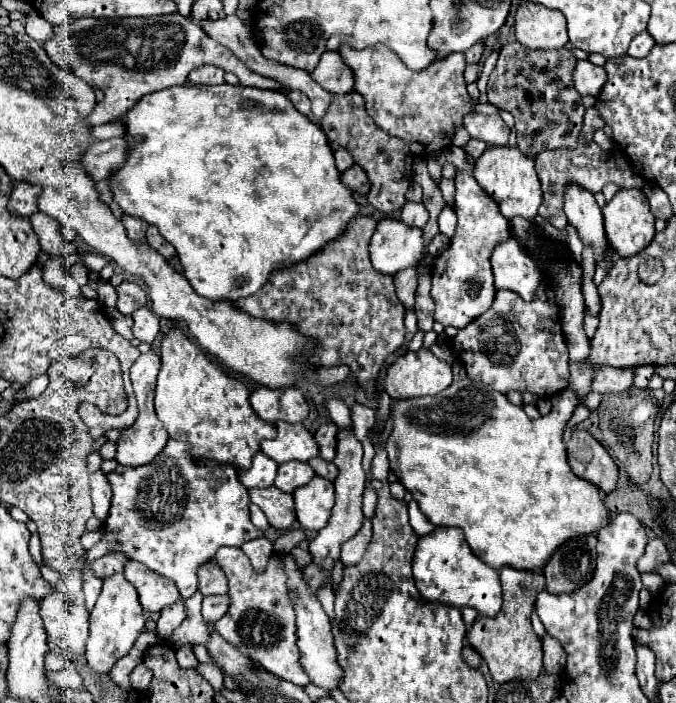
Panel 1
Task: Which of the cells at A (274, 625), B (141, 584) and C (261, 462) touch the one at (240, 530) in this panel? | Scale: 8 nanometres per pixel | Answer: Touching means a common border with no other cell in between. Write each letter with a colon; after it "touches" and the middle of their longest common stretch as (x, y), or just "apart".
A: touches (226, 545)
B: touches (158, 573)
C: touches (241, 481)

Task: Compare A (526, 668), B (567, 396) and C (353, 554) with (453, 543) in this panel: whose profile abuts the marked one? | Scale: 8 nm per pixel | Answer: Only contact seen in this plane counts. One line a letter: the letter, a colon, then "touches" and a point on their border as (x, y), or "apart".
A: touches (502, 599)
B: touches (470, 546)
C: apart

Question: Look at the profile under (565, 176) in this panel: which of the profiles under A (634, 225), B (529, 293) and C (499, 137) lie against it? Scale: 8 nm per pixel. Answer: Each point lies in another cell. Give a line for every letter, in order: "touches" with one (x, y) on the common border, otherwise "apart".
A: touches (630, 188)
B: apart
C: apart

